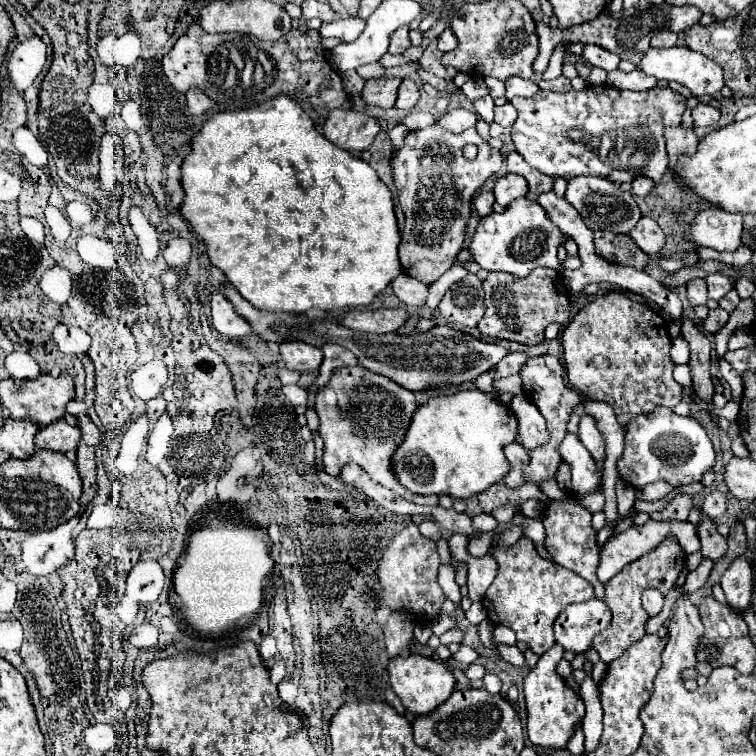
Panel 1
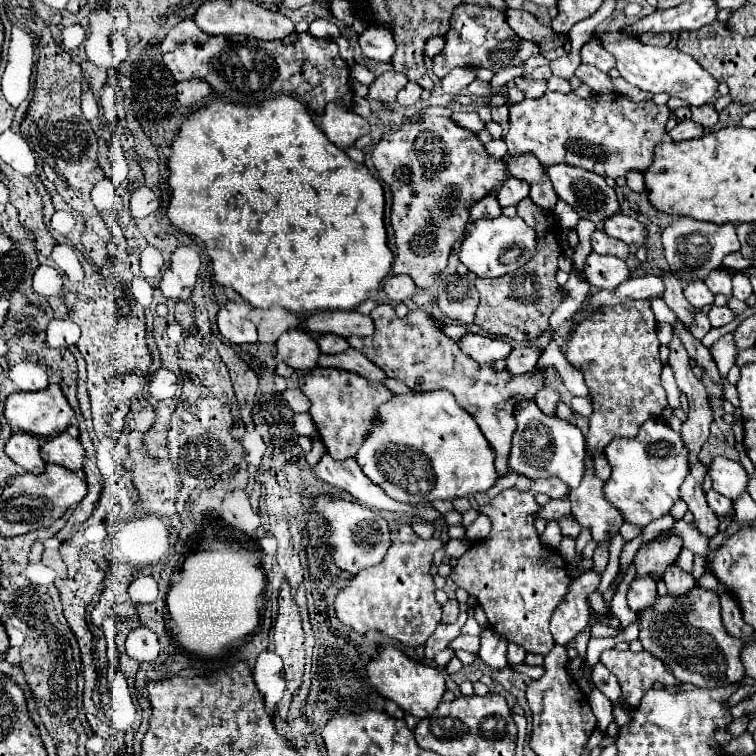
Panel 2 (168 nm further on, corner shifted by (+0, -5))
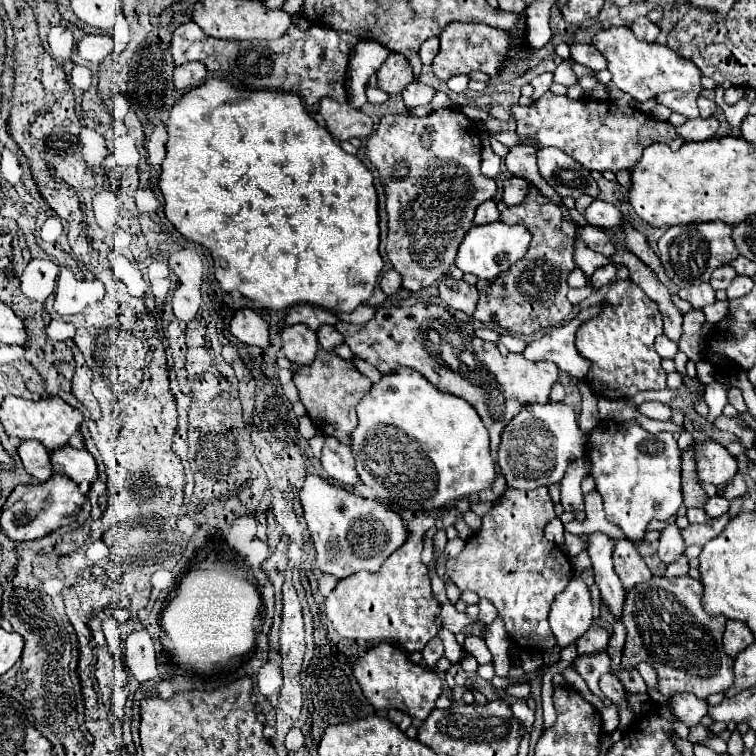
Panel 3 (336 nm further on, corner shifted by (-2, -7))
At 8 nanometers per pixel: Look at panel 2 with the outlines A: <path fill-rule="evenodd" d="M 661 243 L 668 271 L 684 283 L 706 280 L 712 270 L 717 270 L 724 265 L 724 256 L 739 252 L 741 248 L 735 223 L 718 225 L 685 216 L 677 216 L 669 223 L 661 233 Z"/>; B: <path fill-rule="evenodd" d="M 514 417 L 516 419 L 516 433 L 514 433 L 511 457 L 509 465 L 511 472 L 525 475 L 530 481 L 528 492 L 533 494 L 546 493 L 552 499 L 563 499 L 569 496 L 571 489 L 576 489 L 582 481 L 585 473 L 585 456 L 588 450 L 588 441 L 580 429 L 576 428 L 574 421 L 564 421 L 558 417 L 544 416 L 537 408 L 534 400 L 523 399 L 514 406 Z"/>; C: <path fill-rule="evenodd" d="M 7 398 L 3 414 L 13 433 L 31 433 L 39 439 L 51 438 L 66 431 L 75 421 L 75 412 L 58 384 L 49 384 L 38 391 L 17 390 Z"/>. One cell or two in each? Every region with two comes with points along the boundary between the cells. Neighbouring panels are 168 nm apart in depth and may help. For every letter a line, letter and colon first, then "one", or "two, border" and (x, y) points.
A: one
B: two, border (532, 480), (555, 476), (570, 490)
C: one

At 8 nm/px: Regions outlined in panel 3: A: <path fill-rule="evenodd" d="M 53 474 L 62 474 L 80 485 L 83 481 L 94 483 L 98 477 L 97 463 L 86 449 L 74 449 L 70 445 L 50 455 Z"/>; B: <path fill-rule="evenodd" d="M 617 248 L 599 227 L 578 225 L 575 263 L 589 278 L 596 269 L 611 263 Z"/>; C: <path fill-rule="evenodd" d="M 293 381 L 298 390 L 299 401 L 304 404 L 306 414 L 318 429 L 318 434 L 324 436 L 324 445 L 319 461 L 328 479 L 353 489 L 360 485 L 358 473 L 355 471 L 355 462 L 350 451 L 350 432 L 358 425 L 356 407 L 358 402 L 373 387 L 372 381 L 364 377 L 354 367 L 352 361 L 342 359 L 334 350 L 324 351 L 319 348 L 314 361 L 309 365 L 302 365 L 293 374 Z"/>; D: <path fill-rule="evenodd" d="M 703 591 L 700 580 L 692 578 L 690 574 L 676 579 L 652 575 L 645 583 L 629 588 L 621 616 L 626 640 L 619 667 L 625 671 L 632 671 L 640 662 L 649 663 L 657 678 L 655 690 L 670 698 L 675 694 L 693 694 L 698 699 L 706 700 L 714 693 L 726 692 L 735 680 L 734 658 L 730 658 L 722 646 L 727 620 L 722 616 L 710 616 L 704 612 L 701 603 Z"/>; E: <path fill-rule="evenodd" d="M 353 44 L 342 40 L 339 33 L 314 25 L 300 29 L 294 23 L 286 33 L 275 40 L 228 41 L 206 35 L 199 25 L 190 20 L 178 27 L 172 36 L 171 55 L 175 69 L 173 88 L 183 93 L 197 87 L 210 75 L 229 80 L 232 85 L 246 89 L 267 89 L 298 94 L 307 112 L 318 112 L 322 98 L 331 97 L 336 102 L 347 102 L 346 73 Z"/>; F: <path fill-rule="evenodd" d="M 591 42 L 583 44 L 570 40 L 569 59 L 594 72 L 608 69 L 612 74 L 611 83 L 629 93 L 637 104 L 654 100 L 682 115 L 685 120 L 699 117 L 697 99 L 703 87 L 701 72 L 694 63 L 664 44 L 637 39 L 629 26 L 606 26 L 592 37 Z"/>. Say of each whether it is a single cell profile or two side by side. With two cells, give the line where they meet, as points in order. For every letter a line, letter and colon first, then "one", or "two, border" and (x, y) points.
A: one
B: two, border (577, 238), (590, 249), (610, 258)
C: two, border (324, 436), (326, 434), (332, 435), (348, 444)
D: one
E: two, border (176, 65), (189, 60), (199, 61), (210, 74)
F: two, border (591, 43), (602, 55), (607, 68)

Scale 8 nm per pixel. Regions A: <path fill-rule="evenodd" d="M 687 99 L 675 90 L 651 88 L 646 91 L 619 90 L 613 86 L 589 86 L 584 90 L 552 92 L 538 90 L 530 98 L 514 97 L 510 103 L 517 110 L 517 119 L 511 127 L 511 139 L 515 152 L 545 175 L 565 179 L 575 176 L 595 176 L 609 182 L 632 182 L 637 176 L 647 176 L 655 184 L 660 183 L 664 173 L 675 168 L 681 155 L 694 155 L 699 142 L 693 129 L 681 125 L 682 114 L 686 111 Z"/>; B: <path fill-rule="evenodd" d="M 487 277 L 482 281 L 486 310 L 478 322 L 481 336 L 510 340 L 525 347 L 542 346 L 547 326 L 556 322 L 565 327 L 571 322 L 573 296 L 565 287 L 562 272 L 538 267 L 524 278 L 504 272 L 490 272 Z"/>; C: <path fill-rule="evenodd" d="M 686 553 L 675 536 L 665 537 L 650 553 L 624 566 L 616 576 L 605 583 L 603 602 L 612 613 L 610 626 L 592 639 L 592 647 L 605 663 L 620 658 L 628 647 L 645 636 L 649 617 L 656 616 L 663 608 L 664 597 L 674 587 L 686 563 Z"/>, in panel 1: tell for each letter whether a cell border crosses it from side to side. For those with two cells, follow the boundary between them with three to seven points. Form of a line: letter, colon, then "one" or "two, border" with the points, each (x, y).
A: two, border (680, 125), (668, 126), (662, 132), (668, 158), (668, 167), (670, 169)
B: one
C: two, border (664, 595), (652, 586), (647, 587), (642, 592), (640, 596), (641, 606), (649, 616)

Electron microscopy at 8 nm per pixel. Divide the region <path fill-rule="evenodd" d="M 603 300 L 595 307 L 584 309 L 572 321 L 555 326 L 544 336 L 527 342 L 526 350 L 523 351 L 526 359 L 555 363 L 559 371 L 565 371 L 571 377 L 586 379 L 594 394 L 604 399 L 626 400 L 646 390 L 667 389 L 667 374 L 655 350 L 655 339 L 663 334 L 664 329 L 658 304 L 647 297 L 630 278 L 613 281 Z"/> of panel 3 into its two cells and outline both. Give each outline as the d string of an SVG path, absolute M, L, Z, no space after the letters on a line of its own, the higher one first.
M630 278L613 281L603 300L599 313L583 321L575 335L578 352L591 362L586 376L590 389L599 397L615 400L626 400L646 390L667 389L667 374L655 350L655 339L664 329L658 304Z
M600 304L588 307L577 314L572 321L555 326L544 336L527 342L526 350L523 351L526 359L534 362L550 361L557 365L559 371L565 371L571 377L586 379L591 362L578 352L575 335L582 322L595 317L599 310Z

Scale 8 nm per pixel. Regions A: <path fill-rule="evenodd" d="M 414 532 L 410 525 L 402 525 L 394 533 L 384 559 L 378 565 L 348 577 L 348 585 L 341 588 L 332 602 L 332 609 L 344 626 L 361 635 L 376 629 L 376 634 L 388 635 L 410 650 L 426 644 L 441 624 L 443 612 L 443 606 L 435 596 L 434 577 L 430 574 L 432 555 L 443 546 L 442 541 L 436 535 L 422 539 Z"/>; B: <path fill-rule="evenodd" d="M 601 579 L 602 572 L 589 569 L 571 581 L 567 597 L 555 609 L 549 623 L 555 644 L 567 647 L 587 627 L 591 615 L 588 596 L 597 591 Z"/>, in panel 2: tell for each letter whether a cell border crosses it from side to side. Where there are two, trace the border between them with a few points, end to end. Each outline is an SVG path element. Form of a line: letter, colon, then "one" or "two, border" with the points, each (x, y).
A: one
B: one

